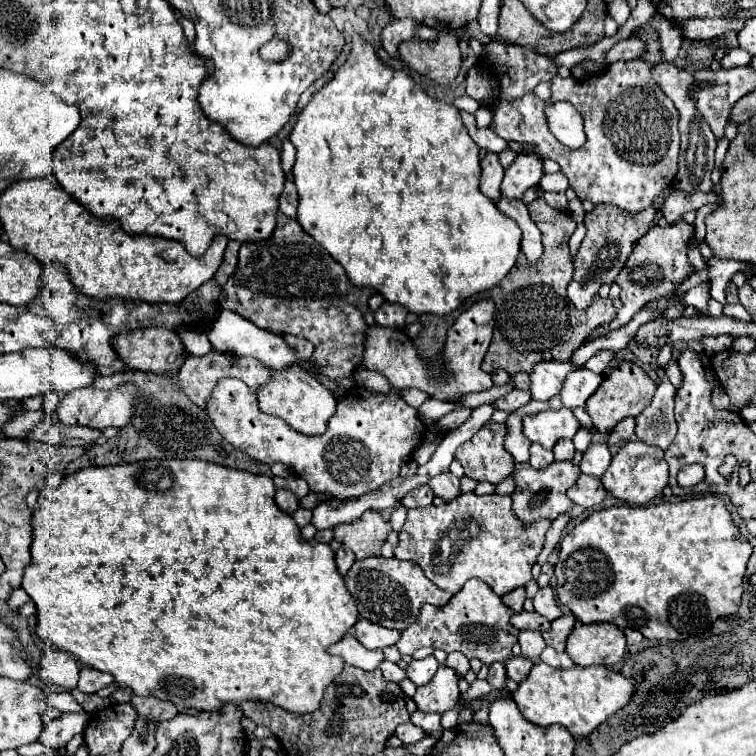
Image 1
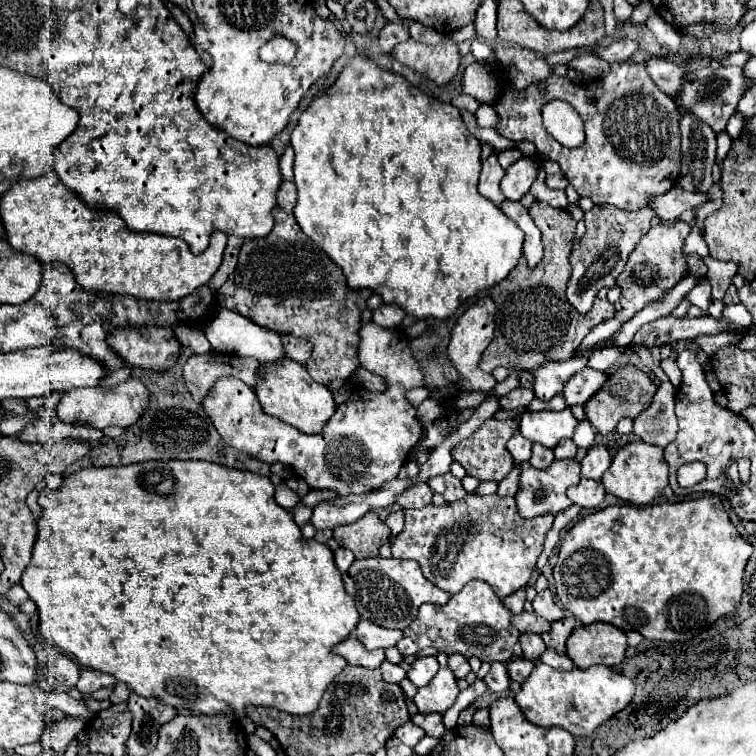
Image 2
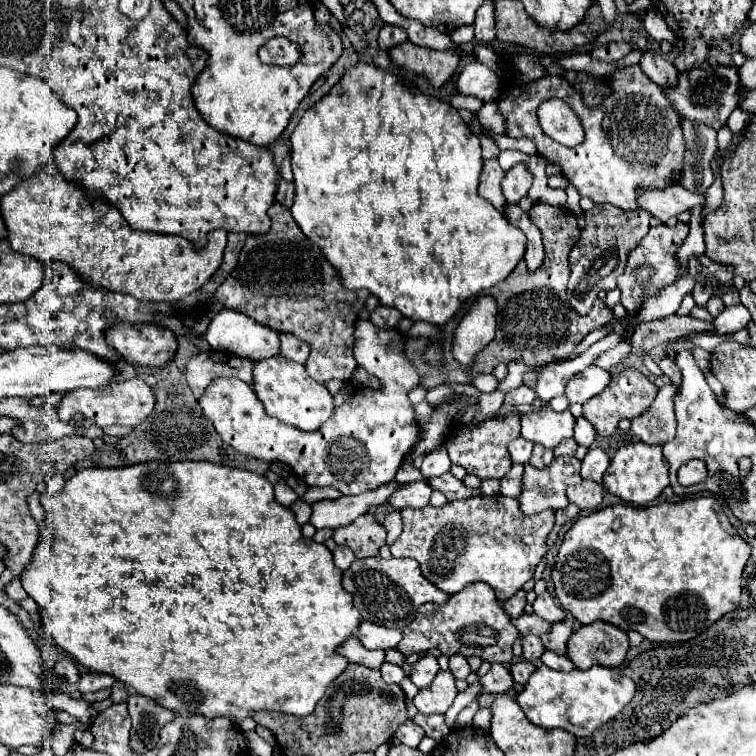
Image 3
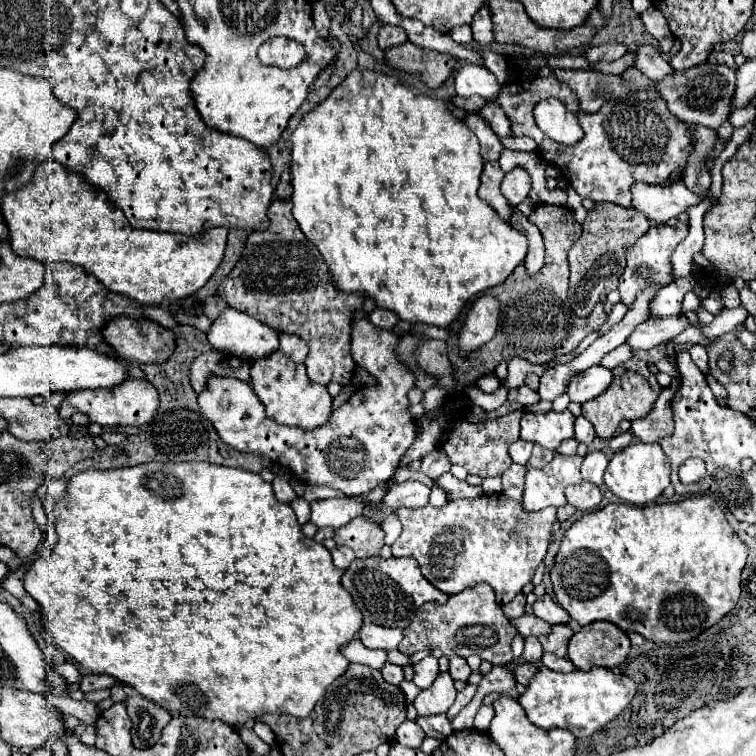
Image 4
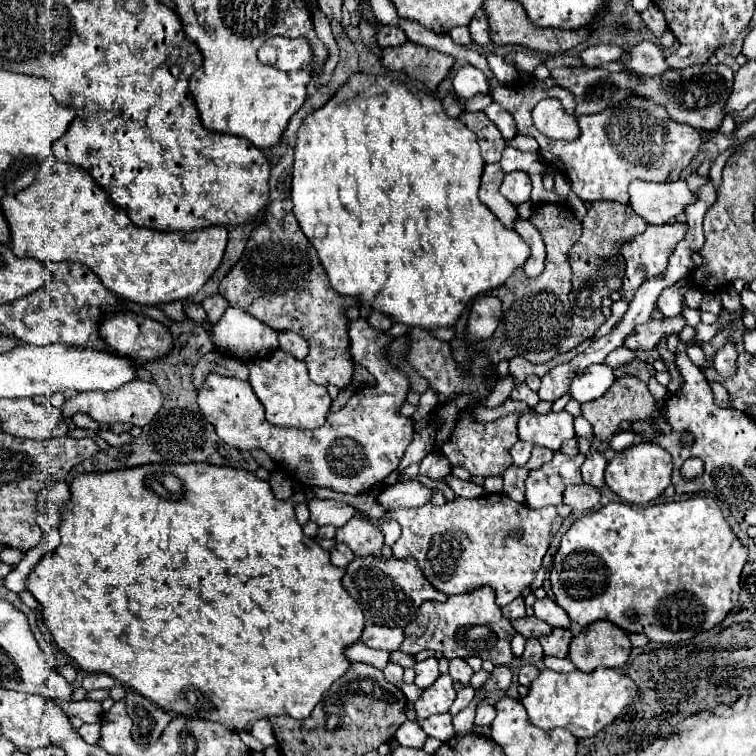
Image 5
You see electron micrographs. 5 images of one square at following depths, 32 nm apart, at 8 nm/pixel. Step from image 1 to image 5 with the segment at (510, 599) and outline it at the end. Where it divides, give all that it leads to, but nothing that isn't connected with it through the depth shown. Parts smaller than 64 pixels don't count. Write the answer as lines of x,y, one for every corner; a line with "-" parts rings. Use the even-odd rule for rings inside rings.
518,596
512,604
504,606
502,612
504,612
504,616
506,616
508,620
516,620
516,618
524,616
524,614
526,614
526,610
524,610
524,596

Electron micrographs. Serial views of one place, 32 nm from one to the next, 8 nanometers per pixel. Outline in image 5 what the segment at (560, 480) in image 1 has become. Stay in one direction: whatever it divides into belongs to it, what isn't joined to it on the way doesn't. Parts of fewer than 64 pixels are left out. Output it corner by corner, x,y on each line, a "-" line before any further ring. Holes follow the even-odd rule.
554,452
554,458
538,470
530,470
526,478
526,508
540,510
544,506
562,504
564,488
570,484
582,484
580,466
584,456
566,456

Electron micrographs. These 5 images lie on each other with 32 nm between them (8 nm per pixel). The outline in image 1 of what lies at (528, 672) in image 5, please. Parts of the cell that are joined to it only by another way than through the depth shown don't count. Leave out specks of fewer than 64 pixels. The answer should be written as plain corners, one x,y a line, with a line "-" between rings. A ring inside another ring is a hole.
514,656
514,658
504,662
504,668
506,668
506,676
508,678
512,678
516,682
522,682
530,672
532,662
528,658
524,658
524,656

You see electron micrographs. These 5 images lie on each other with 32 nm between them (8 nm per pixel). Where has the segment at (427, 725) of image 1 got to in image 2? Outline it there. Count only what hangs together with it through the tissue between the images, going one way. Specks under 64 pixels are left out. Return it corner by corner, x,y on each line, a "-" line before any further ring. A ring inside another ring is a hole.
418,712
410,720
414,724
418,724
428,736
432,736
436,740
440,740
440,736
444,736
444,732
446,732
446,728
442,724
442,714
420,714

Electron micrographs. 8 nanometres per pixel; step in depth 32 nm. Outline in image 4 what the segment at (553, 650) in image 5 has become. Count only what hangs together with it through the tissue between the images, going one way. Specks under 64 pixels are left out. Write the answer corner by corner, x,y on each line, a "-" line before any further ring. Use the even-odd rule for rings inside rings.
558,624
558,626
552,626
552,632
548,636
542,636
540,642
546,652
552,652
556,656
566,656
568,640
572,638
572,634
574,630
570,624

